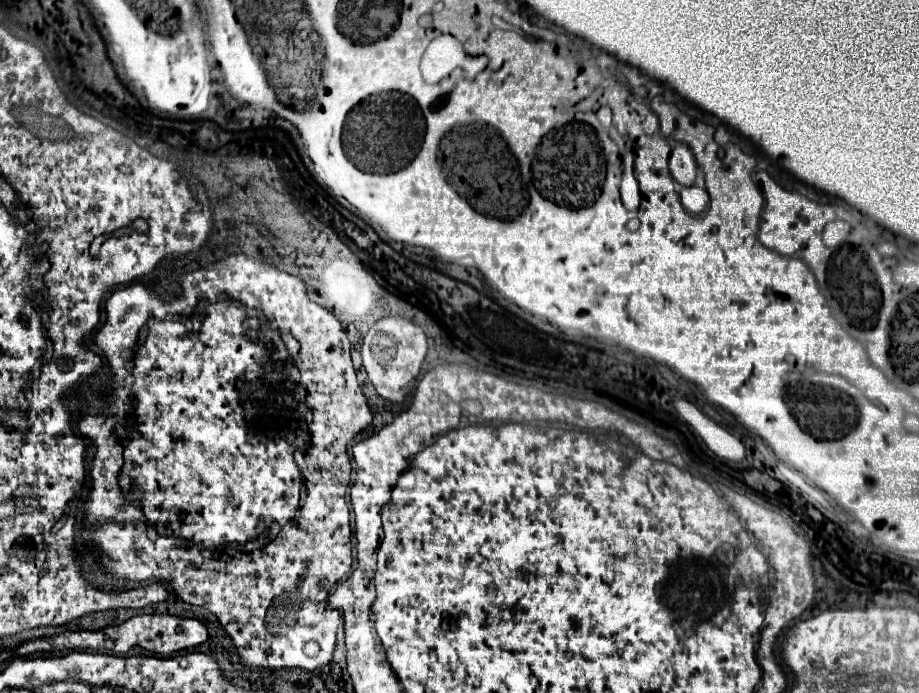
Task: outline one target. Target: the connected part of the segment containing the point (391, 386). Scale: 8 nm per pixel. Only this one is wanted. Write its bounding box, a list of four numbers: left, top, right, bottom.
[362,316,426,404]

